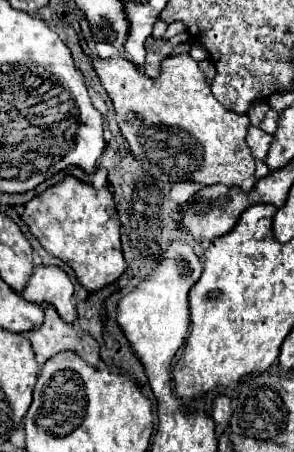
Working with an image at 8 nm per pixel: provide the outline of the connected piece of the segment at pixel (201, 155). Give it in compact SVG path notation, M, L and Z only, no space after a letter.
M120 53L112 55L110 59L92 59L92 67L98 73L104 91L112 99L118 127L126 137L126 141L130 143L132 153L142 161L144 169L146 165L150 165L152 169L156 169L156 173L160 171L160 175L152 177L170 181L196 181L202 185L214 183L222 183L228 187L236 185L242 191L250 191L254 187L256 183L254 157L244 141L250 121L246 115L224 109L224 105L214 99L204 71L188 53L162 59L160 75L156 79L146 77Z

